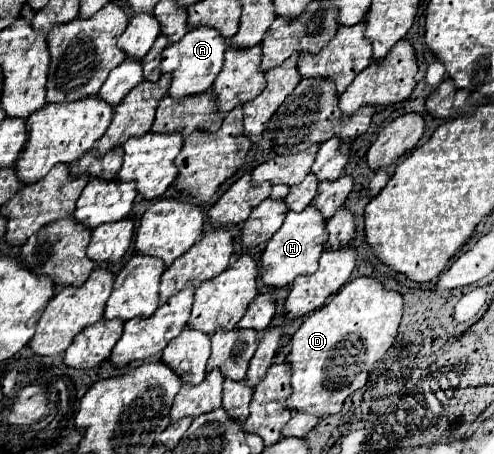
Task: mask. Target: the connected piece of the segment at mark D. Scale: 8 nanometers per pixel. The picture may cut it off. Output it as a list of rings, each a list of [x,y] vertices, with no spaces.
[[[357,277],[345,283],[331,295],[329,303],[311,311],[291,337],[287,361],[293,367],[293,393],[287,399],[287,407],[315,413],[317,417],[339,413],[343,401],[367,383],[373,363],[393,345],[401,313],[401,293],[387,291],[375,277]]]

